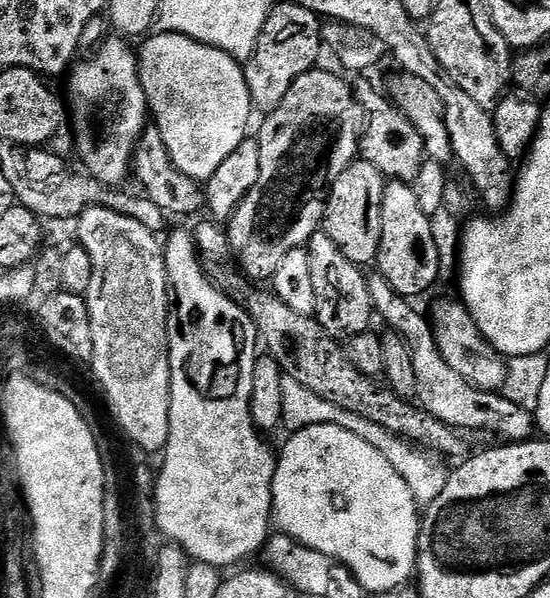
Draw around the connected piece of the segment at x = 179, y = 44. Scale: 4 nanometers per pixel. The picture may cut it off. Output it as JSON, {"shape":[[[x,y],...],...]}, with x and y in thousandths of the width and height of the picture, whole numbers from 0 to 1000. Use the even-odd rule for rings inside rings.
{"shape":[[[282,54],[269,59],[258,72],[262,74],[251,85],[251,120],[264,161],[271,167],[280,209],[291,217],[320,281],[351,301],[376,304],[407,266],[451,232],[464,176],[447,115],[416,87],[324,54]]]}

